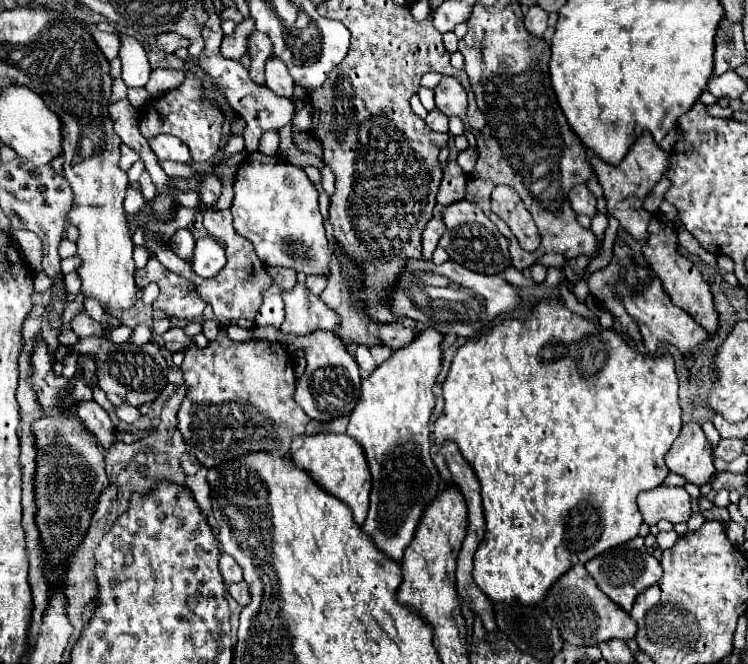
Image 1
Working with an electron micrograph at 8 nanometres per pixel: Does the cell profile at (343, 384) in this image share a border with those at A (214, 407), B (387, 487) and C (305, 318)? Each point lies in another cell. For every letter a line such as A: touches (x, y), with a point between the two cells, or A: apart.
A: touches (252, 339)
B: touches (358, 398)
C: touches (307, 333)

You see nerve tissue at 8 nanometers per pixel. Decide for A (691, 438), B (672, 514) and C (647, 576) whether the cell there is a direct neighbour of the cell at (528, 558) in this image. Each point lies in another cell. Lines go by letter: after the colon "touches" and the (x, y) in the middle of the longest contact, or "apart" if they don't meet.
A: touches (670, 448)
B: touches (637, 497)
C: touches (610, 548)

